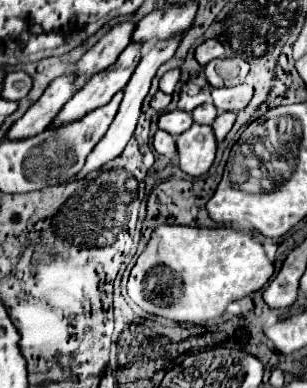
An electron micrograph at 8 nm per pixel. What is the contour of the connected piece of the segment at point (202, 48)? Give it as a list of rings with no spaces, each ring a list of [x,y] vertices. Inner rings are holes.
[[[205,40],[203,44],[199,44],[195,48],[195,60],[205,66],[207,62],[215,60],[215,58],[221,58],[223,56],[223,46],[219,40]]]

